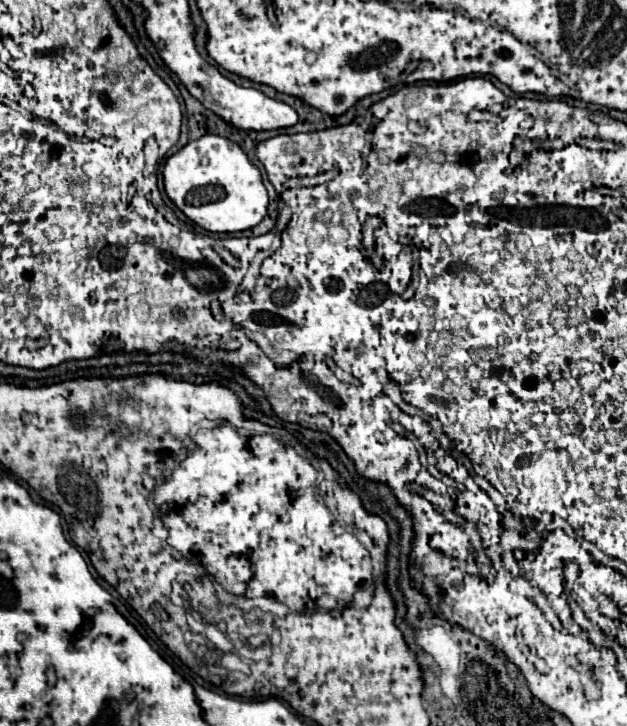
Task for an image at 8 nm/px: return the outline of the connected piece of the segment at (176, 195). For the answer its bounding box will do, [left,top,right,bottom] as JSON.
[164,134,268,232]

